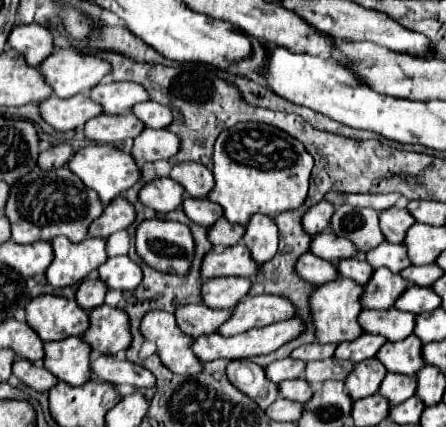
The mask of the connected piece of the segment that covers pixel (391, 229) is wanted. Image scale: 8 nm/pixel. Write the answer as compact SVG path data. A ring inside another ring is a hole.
M385 209L379 213L379 223L381 223L381 231L385 233L385 239L389 243L403 243L403 237L407 233L407 229L415 223L415 219L407 213L407 209Z

